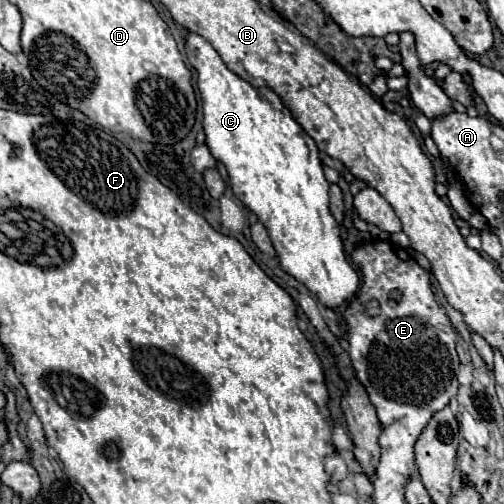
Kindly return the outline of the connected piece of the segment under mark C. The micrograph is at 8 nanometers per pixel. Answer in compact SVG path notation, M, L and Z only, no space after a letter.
M189 34L187 36L187 58L189 58L189 64L195 68L197 72L197 88L201 92L201 98L203 98L203 130L205 130L205 136L207 136L207 148L211 152L211 156L215 160L221 160L227 168L227 174L229 174L229 186L235 194L235 198L239 198L245 208L249 208L267 228L269 236L271 236L271 242L273 242L273 248L275 248L275 254L279 258L279 266L283 272L291 274L297 282L305 284L317 298L319 298L319 304L323 304L325 308L331 308L331 310L337 310L339 306L347 306L355 296L357 296L357 290L359 290L359 276L357 272L353 270L353 266L349 264L347 256L345 256L345 250L343 250L343 240L341 240L341 230L339 230L339 224L335 222L335 218L331 216L329 212L329 182L325 180L325 174L323 174L323 166L321 166L321 160L319 160L319 150L313 142L311 136L305 134L305 130L293 120L291 112L283 106L281 98L269 90L269 88L253 88L251 84L247 84L243 78L239 78L237 74L233 74L221 60L221 56L217 54L217 50L201 36L197 34Z

